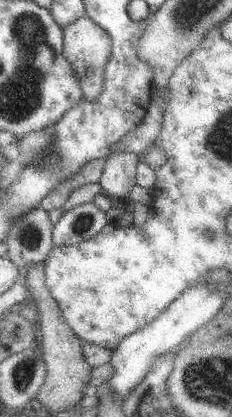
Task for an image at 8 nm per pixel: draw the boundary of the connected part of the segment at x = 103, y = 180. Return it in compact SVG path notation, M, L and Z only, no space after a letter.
M129 151L114 152L105 160L105 168L97 181L103 194L120 204L128 203L129 193L136 185L135 169L140 155Z

